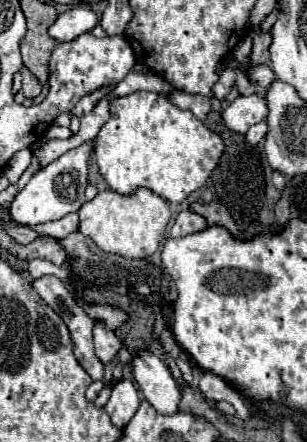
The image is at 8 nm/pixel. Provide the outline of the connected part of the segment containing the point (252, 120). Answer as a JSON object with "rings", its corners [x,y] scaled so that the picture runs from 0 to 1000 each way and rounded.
{"rings":[[[821,213],[821,217],[775,217],[762,231],[749,231],[723,253],[723,271],[736,290],[749,290],[756,299],[801,303],[801,294],[853,276],[866,258],[873,258],[866,226],[840,213]]]}

